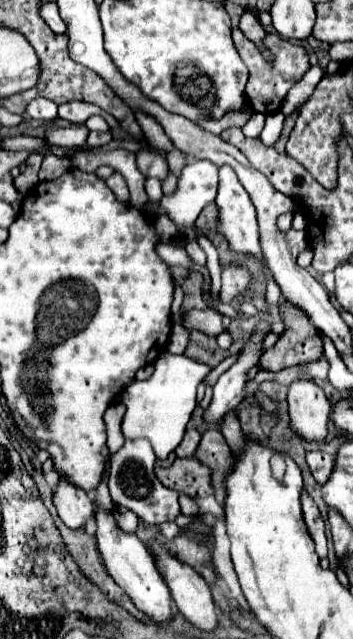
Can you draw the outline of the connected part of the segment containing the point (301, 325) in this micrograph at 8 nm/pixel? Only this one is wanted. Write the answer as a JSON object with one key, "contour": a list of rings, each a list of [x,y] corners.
{"contour":[[[285,300],[281,302],[285,332],[279,342],[261,356],[261,366],[265,370],[283,370],[303,362],[313,362],[323,352],[323,342],[319,330],[307,324],[307,318],[297,308],[291,308]]]}

